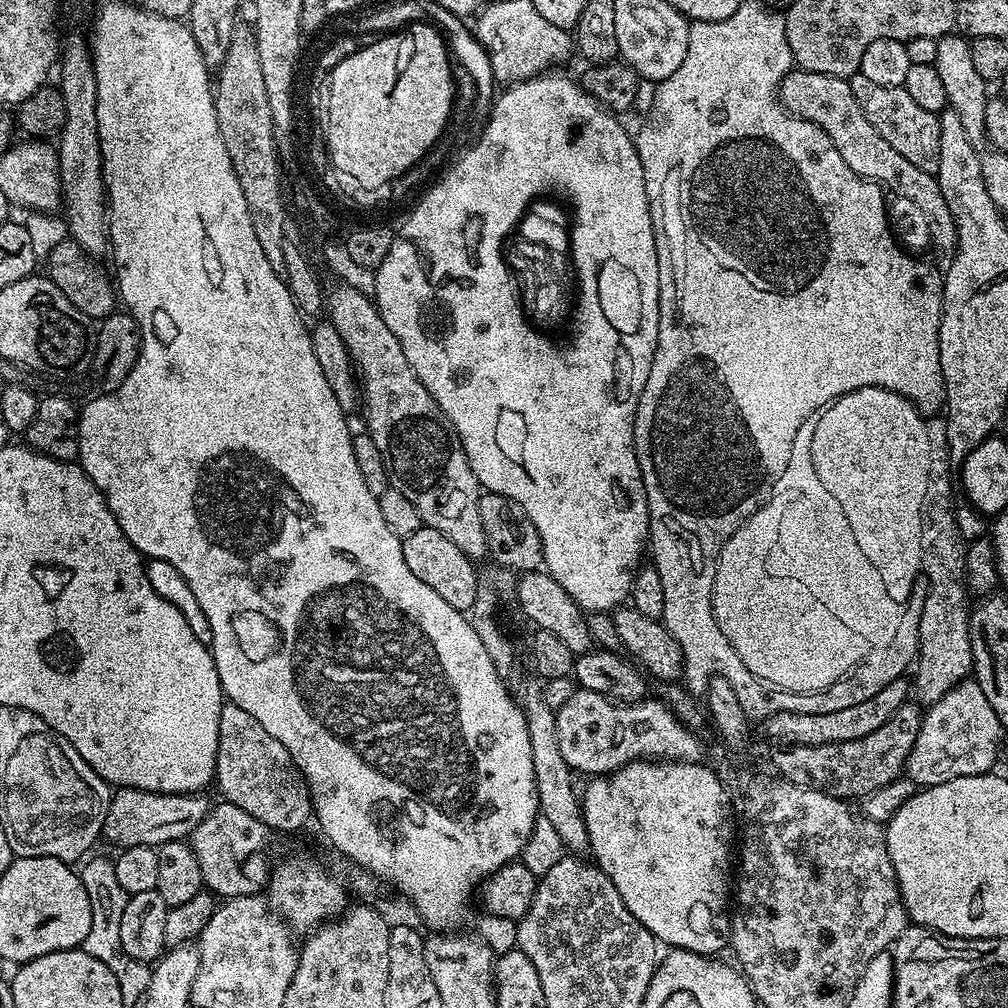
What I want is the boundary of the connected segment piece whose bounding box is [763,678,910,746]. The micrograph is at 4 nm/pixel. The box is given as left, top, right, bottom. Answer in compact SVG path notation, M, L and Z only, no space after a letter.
M901 678L890 682L890 686L882 686L882 690L878 690L878 694L874 694L874 698L869 698L867 702L831 714L794 714L793 712L774 714L763 721L764 732L770 739L776 740L772 742L777 745L826 746L830 742L854 742L854 738L866 738L866 734L878 730L878 726L890 722L894 710L901 708L909 699L910 684L906 681L907 679Z

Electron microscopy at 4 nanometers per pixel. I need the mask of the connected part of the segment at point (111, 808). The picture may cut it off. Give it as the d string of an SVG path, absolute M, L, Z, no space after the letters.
M116 788L108 802L108 813L104 819L103 839L117 844L117 849L144 846L157 849L171 840L191 837L192 831L206 818L210 800L204 794L162 794L137 788Z

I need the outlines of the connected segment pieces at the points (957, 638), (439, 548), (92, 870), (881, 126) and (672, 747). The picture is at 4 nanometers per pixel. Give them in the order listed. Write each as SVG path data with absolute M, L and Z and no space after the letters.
M942 550L936 552L934 556L926 554L926 558L928 560L924 560L925 568L922 576L924 580L928 579L926 581L928 593L922 602L914 696L917 696L915 699L921 705L930 706L938 702L938 698L945 696L955 684L961 684L963 680L972 676L973 652L968 633L970 594L962 594L962 585L965 584L965 568L958 568L956 572L958 578L954 584L954 566L942 566Z
M421 526L418 530L414 530L414 534L403 537L402 558L406 558L406 566L410 566L413 574L422 578L422 582L426 582L426 586L430 586L434 594L440 595L445 602L450 602L454 610L465 614L471 613L474 602L478 598L478 586L482 580L481 577L476 577L475 568L477 567L473 560L454 542L450 542L445 534Z
M95 856L85 859L84 869L81 867L78 872L82 886L86 886L86 894L90 898L92 911L90 934L86 934L82 948L94 958L98 958L98 962L110 966L110 974L118 978L118 990L122 990L122 1002L126 1006L131 1006L134 1002L138 1002L138 998L142 998L146 986L150 986L152 968L143 960L130 958L130 954L122 950L120 937L122 910L126 910L129 893L119 885L113 861L109 858L107 860L104 856Z
M859 74L851 77L854 98L858 98L858 106L862 106L862 114L870 118L870 126L902 154L902 158L914 162L918 170L935 173L938 170L938 145L940 143L940 118L930 110L922 110L922 106L914 103L914 98L906 94L906 90L894 86L878 86L878 82L870 82L870 78Z
M577 687L573 691L570 698L566 698L566 702L562 707L555 709L557 728L558 728L558 741L559 749L562 750L562 755L566 762L569 764L573 773L580 774L580 772L589 772L587 775L589 777L595 778L597 776L602 776L610 772L617 772L618 769L623 768L625 764L631 764L633 760L639 760L641 758L671 758L674 760L687 760L689 762L696 762L701 759L700 756L704 752L704 748L700 745L700 740L693 729L687 728L685 724L672 713L672 709L664 703L663 700L659 698L645 698L639 700L636 704L618 704L615 700L607 700L602 694L594 694L590 690L585 688Z

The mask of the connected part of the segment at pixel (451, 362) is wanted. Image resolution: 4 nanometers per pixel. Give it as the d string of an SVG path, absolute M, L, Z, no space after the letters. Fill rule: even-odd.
M556 74L532 76L529 80L519 81L505 87L504 93L500 92L495 97L491 111L486 116L488 125L485 126L484 133L477 138L476 145L416 200L414 207L408 212L413 211L409 214L408 221L401 226L400 232L398 228L393 235L390 254L386 254L383 262L374 269L374 301L383 322L386 322L394 337L398 338L398 343L402 346L402 352L414 374L433 396L434 402L457 432L481 489L502 494L518 502L518 506L526 510L542 542L543 567L548 575L556 579L558 586L562 586L562 590L566 590L566 594L574 598L580 609L591 614L601 610L615 610L629 599L633 579L642 564L640 555L643 552L645 555L648 543L648 499L642 482L642 470L638 466L634 450L634 418L640 395L646 386L646 378L650 374L658 342L658 254L656 231L652 225L650 202L646 194L646 178L633 137L630 132L628 136L627 130L616 121L619 119L604 105L599 104L585 88L581 88L573 77L571 80L568 76L552 75ZM541 190L559 190L561 194L568 195L572 212L576 216L575 226L571 228L568 224L551 224L547 228L545 224L538 222L538 218L530 218L525 222L524 229L518 233L522 247L506 250L500 245L503 236L513 234L512 227L520 208L524 208L528 196L533 196ZM548 236L553 236L556 241L551 244ZM572 260L576 263L576 280L580 283L580 301L576 304L576 337L572 340L572 348L559 348L548 336L563 334L564 316L571 314L572 304L568 301L567 294L560 292L560 284L556 279L567 274ZM523 280L536 280L532 284L532 301L527 300L528 292L520 285ZM532 324L548 324L544 328L548 336L535 332Z

